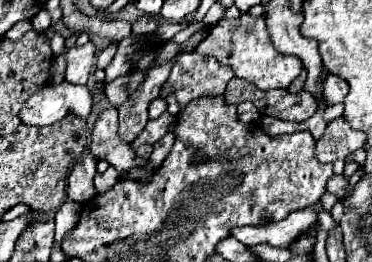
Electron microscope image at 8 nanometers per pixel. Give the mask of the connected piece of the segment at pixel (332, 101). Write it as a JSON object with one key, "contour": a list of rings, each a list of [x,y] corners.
{"contour":[[[328,75],[324,79],[324,97],[328,101],[328,105],[336,105],[342,103],[344,97],[348,95],[348,83],[336,75]]]}

